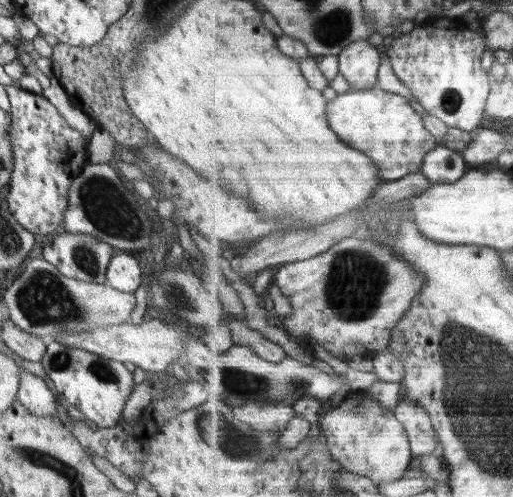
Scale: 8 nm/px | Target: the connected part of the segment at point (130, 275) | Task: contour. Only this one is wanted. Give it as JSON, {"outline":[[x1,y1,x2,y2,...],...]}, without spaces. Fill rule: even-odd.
{"outline":[[125,253,110,259,106,282,125,293,134,293,141,283,145,270,138,254]]}

